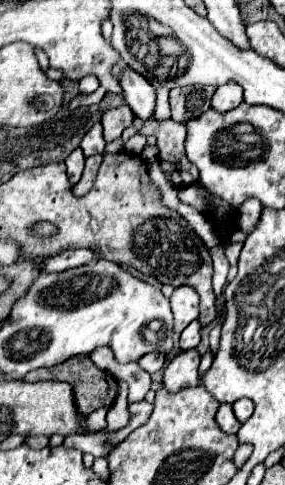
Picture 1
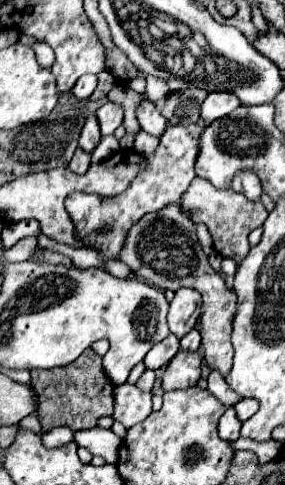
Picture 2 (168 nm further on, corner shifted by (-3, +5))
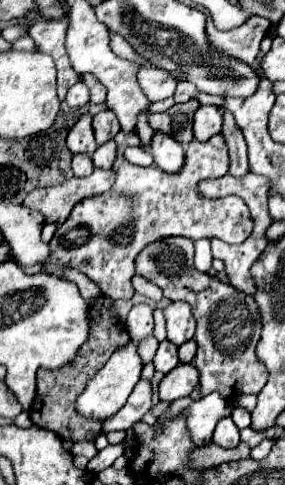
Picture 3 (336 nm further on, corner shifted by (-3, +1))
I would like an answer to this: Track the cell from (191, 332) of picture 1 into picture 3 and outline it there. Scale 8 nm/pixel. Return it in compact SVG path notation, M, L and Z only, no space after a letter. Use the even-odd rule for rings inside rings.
M191 339L191 341L187 341L187 343L183 343L179 347L179 361L181 363L191 363L193 357L195 357L195 353L197 353L197 343Z

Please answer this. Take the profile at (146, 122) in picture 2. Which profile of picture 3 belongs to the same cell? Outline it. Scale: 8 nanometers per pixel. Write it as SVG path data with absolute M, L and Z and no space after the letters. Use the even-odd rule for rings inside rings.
M163 131L153 133L151 153L153 153L155 165L167 173L175 173L183 165L183 145Z

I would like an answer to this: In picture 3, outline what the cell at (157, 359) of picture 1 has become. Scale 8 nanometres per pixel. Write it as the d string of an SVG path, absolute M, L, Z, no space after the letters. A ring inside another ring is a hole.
M163 341L157 349L153 365L155 365L155 371L161 371L161 373L169 373L173 367L177 367L179 365L177 345L173 345L171 341Z

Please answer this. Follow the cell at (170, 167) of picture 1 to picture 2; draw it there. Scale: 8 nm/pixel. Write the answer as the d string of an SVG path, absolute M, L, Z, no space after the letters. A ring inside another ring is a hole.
M201 123L167 127L159 147L153 155L145 157L147 167L131 181L127 191L115 197L99 197L87 193L71 193L65 199L65 207L75 223L75 237L89 249L95 249L105 261L119 259L119 251L125 243L129 227L133 227L143 215L155 213L167 205L181 205L181 197L195 177L195 159L199 155L199 135L203 133Z

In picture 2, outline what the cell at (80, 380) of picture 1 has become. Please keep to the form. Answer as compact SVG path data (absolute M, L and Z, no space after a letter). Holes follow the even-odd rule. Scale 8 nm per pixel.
M93 349L83 351L73 363L57 369L35 369L31 371L31 385L39 397L39 419L41 431L47 433L53 427L67 425L73 431L97 427L97 419L113 413L113 385L105 377L101 367L101 355Z

